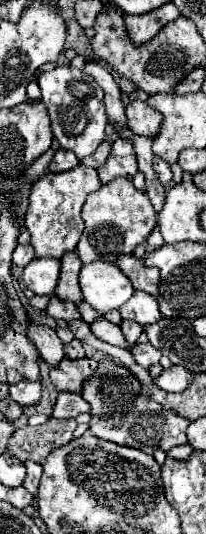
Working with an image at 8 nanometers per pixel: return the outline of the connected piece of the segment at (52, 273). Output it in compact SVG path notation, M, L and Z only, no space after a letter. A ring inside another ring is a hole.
M33 258L23 270L25 286L35 294L49 296L55 292L59 270L61 270L61 262L57 258Z

